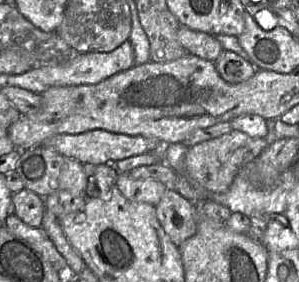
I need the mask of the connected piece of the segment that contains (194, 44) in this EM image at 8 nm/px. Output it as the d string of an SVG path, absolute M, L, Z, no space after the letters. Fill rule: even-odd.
M180 26L177 32L180 45L192 55L214 62L223 47L213 35Z

